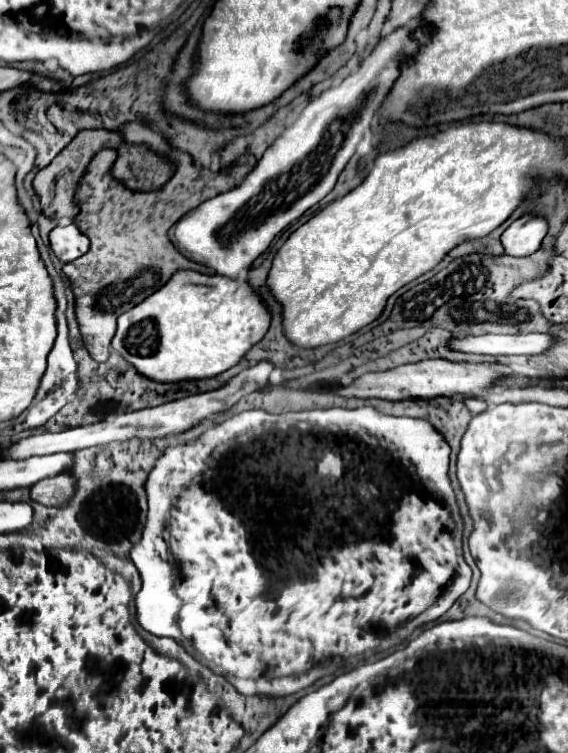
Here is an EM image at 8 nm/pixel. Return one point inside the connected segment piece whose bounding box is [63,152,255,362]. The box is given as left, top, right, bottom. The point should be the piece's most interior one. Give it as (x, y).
(130, 252)

